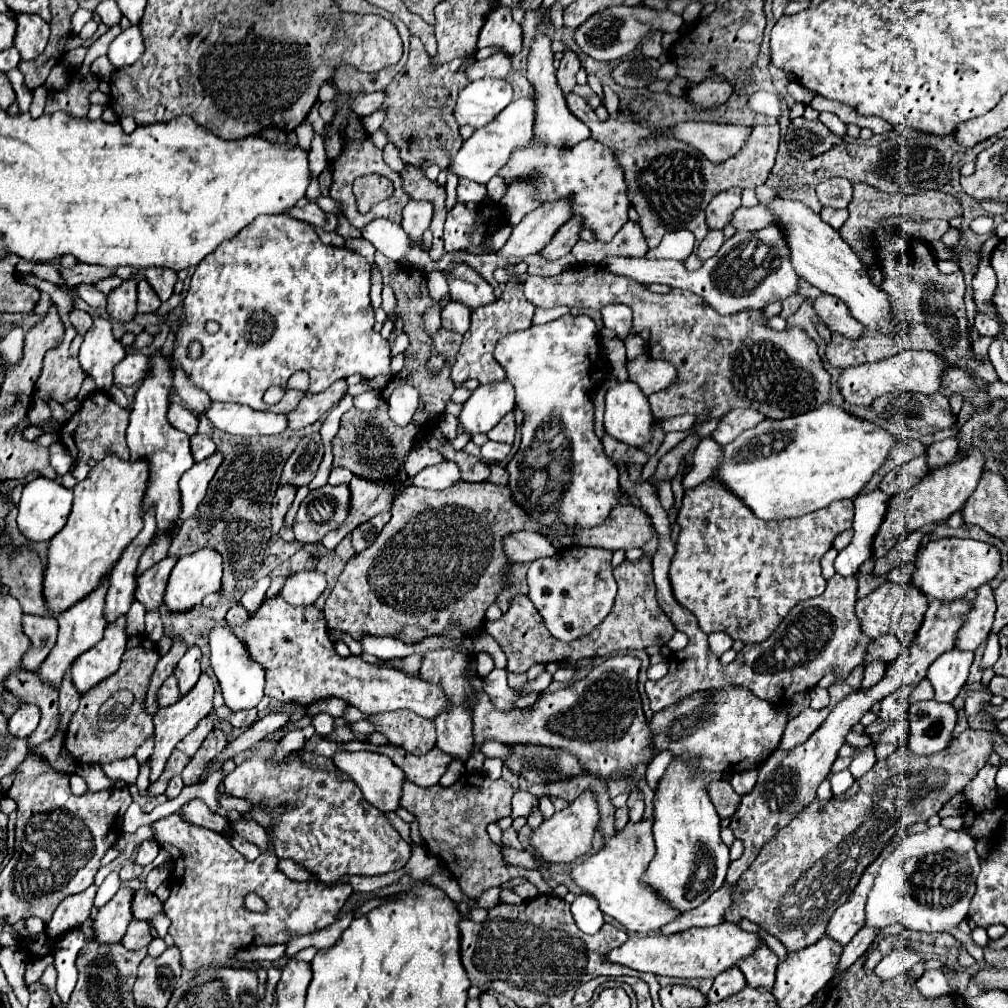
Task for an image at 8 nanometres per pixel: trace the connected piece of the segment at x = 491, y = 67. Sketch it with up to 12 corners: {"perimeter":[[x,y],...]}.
{"perimeter":[[496,52],[466,68],[466,78],[504,78],[510,57]]}

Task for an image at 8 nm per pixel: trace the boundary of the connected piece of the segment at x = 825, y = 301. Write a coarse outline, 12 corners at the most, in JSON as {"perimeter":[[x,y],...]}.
{"perimeter":[[838,298],[814,302],[818,318],[832,334],[862,338],[864,328]]}

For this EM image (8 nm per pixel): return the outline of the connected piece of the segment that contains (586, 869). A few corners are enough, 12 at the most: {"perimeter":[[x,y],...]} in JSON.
{"perimeter":[[652,820],[628,822],[570,870],[628,932],[680,914],[640,884],[654,858]]}

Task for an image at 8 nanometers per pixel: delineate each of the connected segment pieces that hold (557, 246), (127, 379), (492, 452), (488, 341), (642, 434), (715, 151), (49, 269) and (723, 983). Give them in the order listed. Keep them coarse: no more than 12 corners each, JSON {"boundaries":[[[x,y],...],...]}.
{"boundaries":[[[578,218],[560,226],[542,248],[546,260],[566,256],[582,230]],[[132,352],[114,368],[114,384],[134,386],[146,378],[148,356]],[[486,442],[480,448],[482,458],[502,462],[510,446],[500,442]],[[518,278],[472,312],[452,380],[504,380],[492,358],[502,336],[532,324]],[[608,376],[604,428],[642,448],[652,440],[648,398]],[[676,124],[670,136],[720,164],[742,150],[748,126]],[[35,263],[34,274],[55,285],[65,285],[52,263]],[[734,966],[718,974],[708,1002],[720,1002],[746,986],[744,974]]]}

